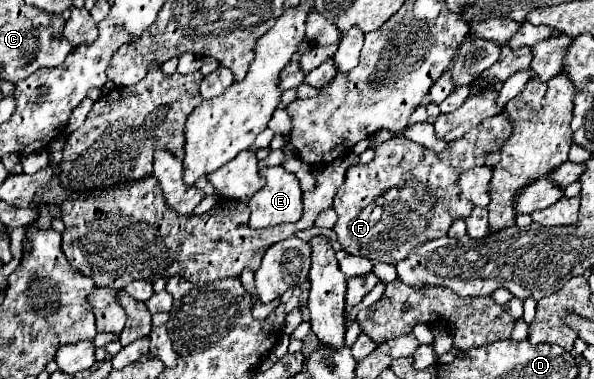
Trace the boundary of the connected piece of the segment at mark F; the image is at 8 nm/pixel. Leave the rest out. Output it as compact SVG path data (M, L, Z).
M504 113L504 115L496 115L496 117L482 121L478 127L468 131L462 139L450 141L446 151L442 153L434 153L426 149L424 145L412 143L404 137L396 137L396 139L382 143L380 147L374 147L376 159L366 165L352 167L346 175L342 189L334 197L334 211L338 215L334 231L338 235L338 241L350 255L360 255L372 261L396 265L398 261L406 259L406 255L418 245L446 235L450 225L456 219L466 219L474 207L458 191L460 173L476 165L486 165L488 155L500 149L504 141L510 137L510 133L512 133L512 123L508 121L508 115Z

